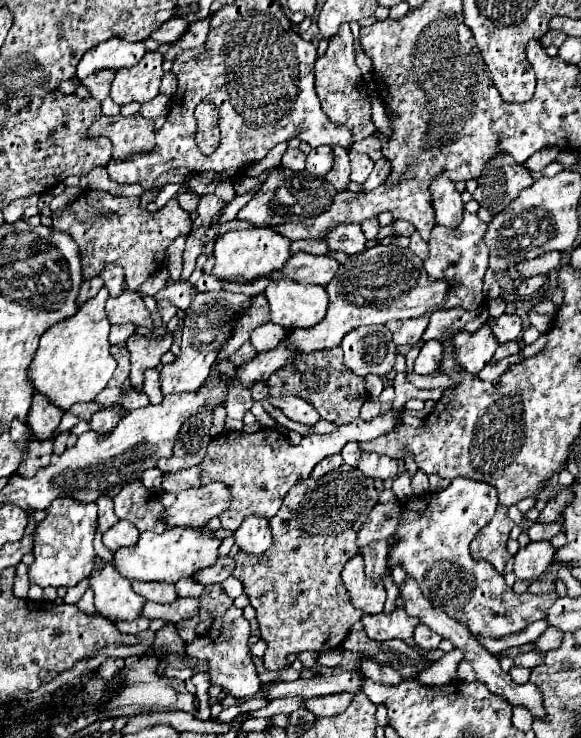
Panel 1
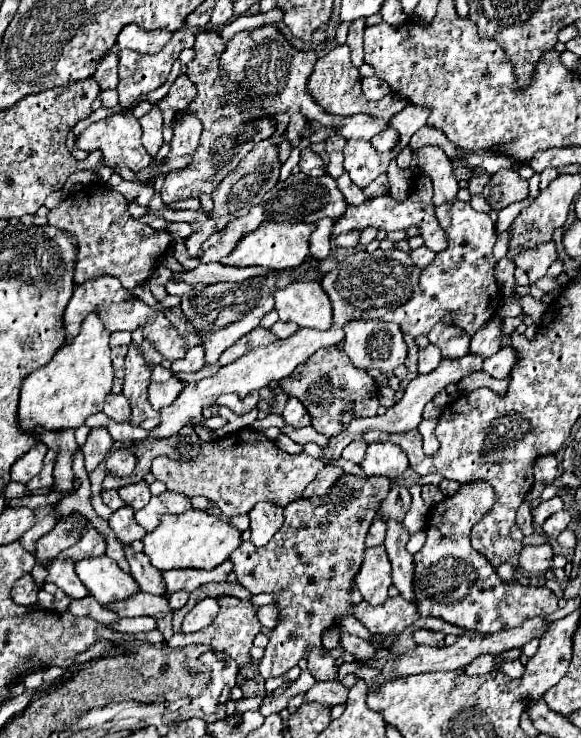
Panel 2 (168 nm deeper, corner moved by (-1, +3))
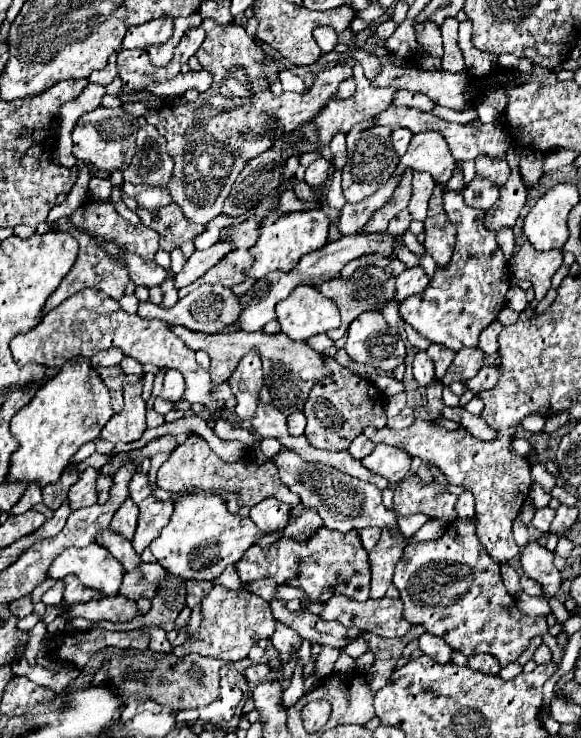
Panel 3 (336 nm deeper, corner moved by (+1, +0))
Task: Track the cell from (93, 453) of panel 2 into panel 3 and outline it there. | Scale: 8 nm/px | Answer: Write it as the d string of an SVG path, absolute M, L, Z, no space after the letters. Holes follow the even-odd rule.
M89 467L89 469L85 469L79 475L79 481L75 485L71 485L71 489L69 489L69 501L71 501L71 509L73 511L97 503L95 481L97 481L97 471L93 467Z

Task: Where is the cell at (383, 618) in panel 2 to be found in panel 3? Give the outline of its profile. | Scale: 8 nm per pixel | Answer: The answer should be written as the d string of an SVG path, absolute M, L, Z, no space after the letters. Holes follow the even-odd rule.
M331 597L329 601L325 601L325 611L321 613L321 619L325 621L339 621L343 623L345 627L359 627L359 629L365 629L365 631L371 631L379 637L401 637L403 633L409 631L409 623L403 619L403 601L401 599L389 599L389 597L383 597L379 601L353 601L353 599L347 599L347 597Z

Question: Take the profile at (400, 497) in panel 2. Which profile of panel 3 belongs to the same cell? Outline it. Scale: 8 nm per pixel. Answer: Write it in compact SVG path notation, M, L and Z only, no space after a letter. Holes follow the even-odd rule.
M407 477L395 487L393 511L397 515L415 515L425 513L431 519L451 523L455 513L457 495L451 495L443 489L443 483L433 481L431 485L421 485L419 477Z

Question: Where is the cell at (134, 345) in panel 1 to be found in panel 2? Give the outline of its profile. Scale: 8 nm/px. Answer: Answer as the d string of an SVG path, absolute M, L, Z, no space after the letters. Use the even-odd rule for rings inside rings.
M129 344L129 354L125 358L125 384L123 396L129 400L131 406L131 426L139 426L143 420L153 418L155 410L149 406L147 400L147 386L149 386L151 370L145 364L141 350L135 344Z

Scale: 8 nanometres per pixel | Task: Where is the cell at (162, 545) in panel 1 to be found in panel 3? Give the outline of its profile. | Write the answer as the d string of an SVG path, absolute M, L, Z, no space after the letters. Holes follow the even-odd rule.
M199 493L199 495L185 495L175 501L175 511L167 527L161 529L159 537L151 541L151 553L155 555L157 563L181 577L181 579L205 579L213 581L223 573L227 565L233 565L243 557L243 553L261 537L253 527L249 517L231 515L225 507L225 501L213 493Z

